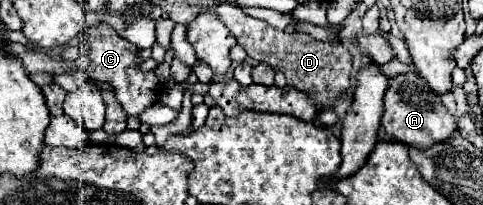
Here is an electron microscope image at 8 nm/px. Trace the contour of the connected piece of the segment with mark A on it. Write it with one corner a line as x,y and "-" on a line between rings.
412,73
390,79
390,87
384,95
382,127
386,135
416,149
430,149
436,143
446,143
452,137
452,133
458,129
454,115
448,113
440,97
426,85
422,77
416,77

